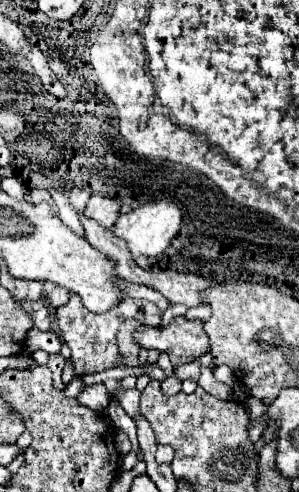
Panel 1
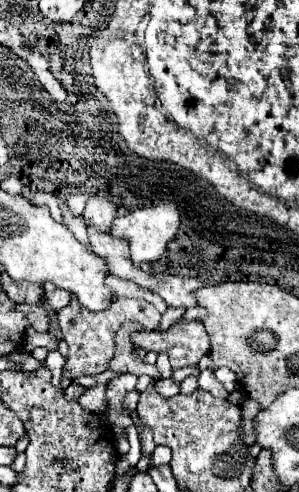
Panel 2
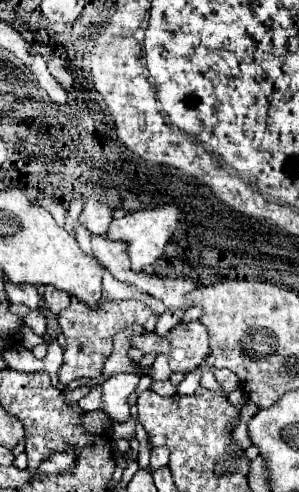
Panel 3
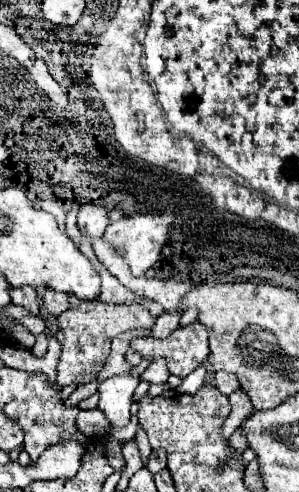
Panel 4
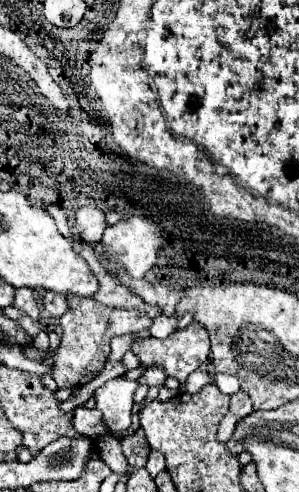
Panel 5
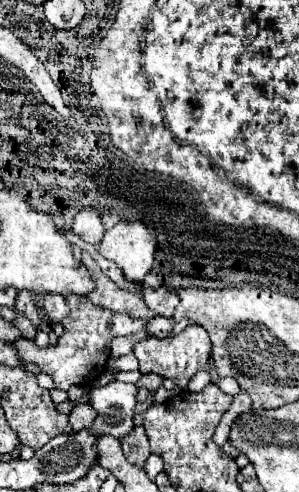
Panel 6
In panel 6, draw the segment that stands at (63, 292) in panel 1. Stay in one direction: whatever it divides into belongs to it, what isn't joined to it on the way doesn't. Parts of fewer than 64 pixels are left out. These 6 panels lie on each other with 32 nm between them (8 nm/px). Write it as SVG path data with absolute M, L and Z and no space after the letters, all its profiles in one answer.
M46 294L46 298L44 298L44 310L46 310L46 314L54 322L60 322L68 314L68 306L64 302L64 296L60 296L60 294Z

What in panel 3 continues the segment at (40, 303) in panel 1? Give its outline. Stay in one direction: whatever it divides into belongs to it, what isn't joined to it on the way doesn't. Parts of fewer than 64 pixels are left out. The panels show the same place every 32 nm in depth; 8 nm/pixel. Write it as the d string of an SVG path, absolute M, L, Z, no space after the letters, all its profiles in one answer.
M18 304L18 306L12 306L12 312L20 314L26 322L26 326L30 326L36 334L46 334L46 316L42 312L42 308L28 308L24 304Z

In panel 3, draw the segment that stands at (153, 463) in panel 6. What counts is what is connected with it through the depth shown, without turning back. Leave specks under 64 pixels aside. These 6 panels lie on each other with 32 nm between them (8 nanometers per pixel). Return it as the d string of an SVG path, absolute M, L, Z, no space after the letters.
M166 446L154 448L154 450L152 450L152 456L150 456L150 470L168 466L168 460L170 460L170 452L168 452Z

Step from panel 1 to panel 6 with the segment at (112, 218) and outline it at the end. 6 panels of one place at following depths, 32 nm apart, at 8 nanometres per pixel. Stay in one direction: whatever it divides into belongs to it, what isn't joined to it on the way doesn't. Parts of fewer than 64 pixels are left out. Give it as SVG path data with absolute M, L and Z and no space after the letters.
M80 210L74 216L72 222L72 230L74 234L78 234L84 242L88 244L100 244L102 236L104 236L104 224L102 220L98 220L98 212L96 210Z

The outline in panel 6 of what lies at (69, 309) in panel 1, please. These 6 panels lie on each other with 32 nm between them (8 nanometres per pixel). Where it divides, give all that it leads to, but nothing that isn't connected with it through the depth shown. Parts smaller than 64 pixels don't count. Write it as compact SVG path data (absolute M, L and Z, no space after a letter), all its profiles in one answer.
M68 294L66 304L68 304L70 312L62 320L64 336L58 340L56 346L38 348L30 340L16 340L14 342L14 348L18 350L20 358L24 362L38 364L46 374L50 374L52 380L56 382L58 390L68 390L70 386L76 386L76 384L84 386L84 384L90 384L92 380L96 380L102 374L102 370L104 370L104 366L108 362L112 338L142 332L146 328L146 324L148 324L148 320L142 320L142 318L136 320L130 314L114 312L114 310L96 306L86 296Z

